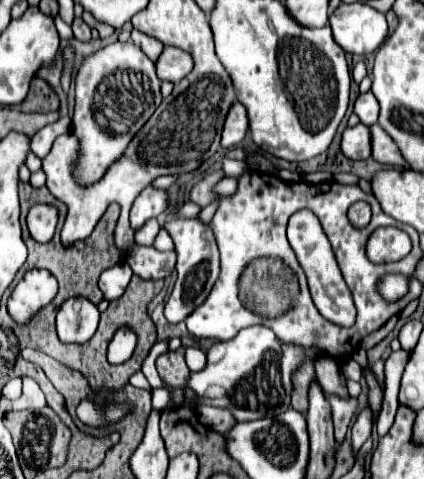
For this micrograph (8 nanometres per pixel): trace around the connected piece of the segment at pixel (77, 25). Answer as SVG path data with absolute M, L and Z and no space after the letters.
M74 19L72 23L72 31L74 31L74 37L80 39L80 41L90 41L90 27L82 21L82 19Z

